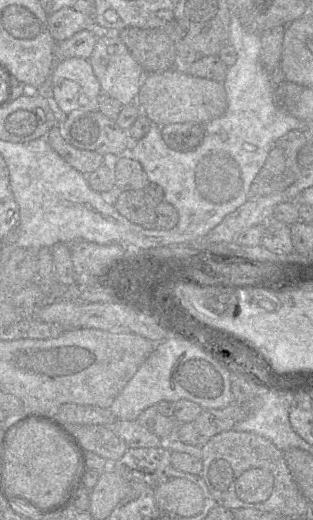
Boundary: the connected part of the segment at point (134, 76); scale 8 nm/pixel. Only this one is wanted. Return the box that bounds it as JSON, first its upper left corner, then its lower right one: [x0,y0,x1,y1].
[88,35,145,106]

